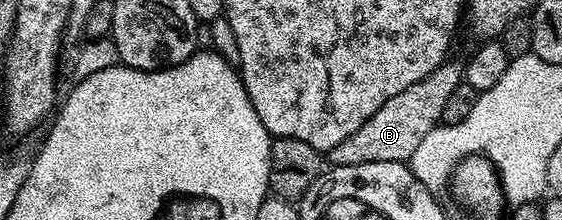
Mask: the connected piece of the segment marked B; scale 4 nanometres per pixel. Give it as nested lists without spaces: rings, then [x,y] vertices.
[[[461,61],[441,62],[435,70],[428,72],[428,76],[424,76],[424,80],[412,84],[412,88],[404,88],[404,92],[399,92],[397,96],[392,96],[392,100],[372,112],[372,116],[368,116],[368,120],[364,120],[364,124],[360,124],[360,128],[352,132],[352,136],[340,140],[336,148],[328,151],[329,165],[336,167],[377,162],[409,163],[412,152],[416,152],[424,136],[428,136],[428,132],[440,125],[444,104],[448,104],[452,92],[456,92],[456,88],[463,85],[463,82],[464,66]]]

